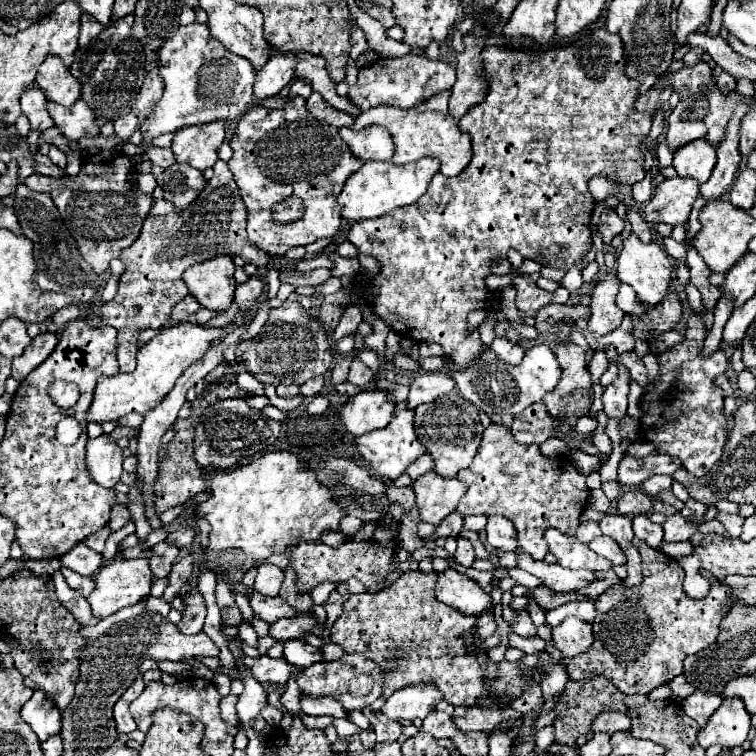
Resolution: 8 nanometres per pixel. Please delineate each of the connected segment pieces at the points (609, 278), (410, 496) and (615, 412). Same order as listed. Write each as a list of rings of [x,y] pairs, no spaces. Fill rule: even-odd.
[[[616,273],[602,275],[594,285],[588,329],[598,337],[612,333],[624,319],[624,311],[618,309],[616,305],[618,289],[620,289],[620,279]]]
[[[388,485],[388,499],[392,503],[398,503],[402,509],[404,509],[404,515],[412,509],[414,505],[414,493],[412,493],[412,487],[394,487],[394,485]]]
[[[618,365],[618,377],[614,379],[614,383],[610,383],[604,389],[604,395],[602,395],[604,411],[610,419],[626,415],[626,409],[628,409],[628,381],[630,381],[628,369],[624,365]]]

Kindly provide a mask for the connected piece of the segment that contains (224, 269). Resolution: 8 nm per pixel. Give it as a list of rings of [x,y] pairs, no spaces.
[[[216,255],[192,265],[182,273],[182,281],[202,307],[224,313],[234,299],[234,263],[230,255]]]

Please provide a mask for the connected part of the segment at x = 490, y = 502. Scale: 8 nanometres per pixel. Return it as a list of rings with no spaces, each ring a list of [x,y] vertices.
[[[490,425],[482,433],[478,453],[468,469],[458,475],[468,485],[466,495],[458,503],[458,513],[466,515],[504,515],[518,531],[518,549],[544,559],[548,543],[544,541],[546,529],[558,529],[574,535],[580,525],[580,513],[588,503],[586,477],[576,471],[570,461],[544,457],[538,445],[520,445],[504,425]]]

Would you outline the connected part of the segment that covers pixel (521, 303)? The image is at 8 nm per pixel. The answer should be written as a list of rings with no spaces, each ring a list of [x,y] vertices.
[[[518,275],[514,279],[514,287],[516,287],[516,307],[520,311],[526,311],[528,315],[536,315],[536,311],[548,303],[566,303],[570,293],[568,291],[556,291],[556,293],[548,293],[542,291],[538,285],[530,283],[534,279],[530,279],[528,275]]]

